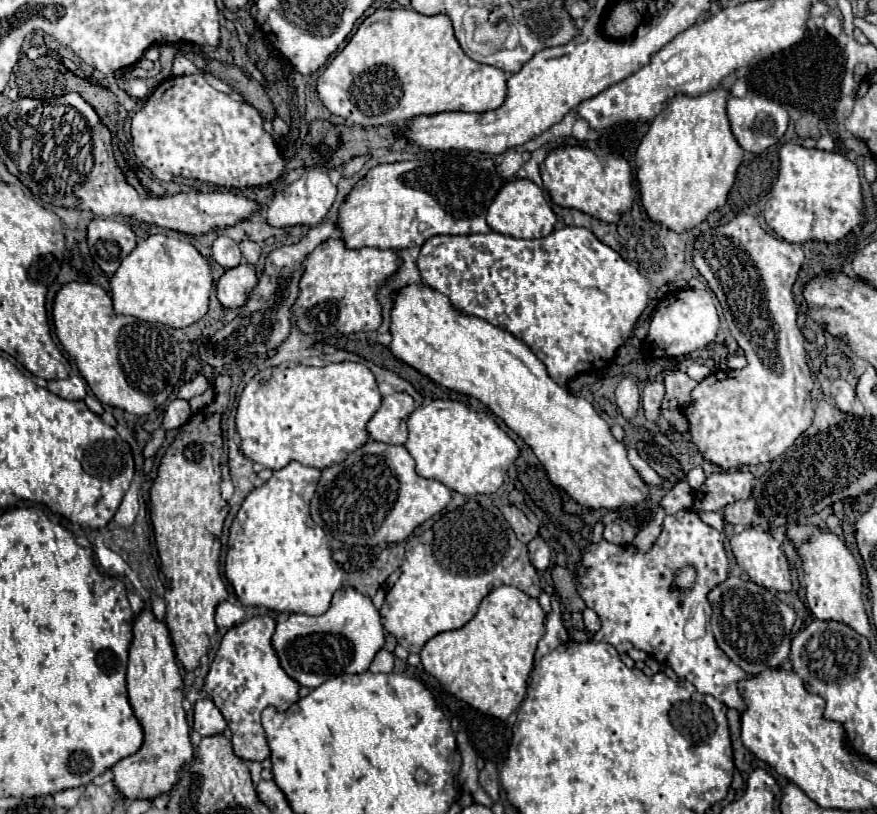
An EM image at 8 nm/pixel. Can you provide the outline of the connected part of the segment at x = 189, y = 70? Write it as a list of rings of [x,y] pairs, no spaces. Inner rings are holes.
[[[175,54],[175,60],[173,60],[173,76],[183,76],[183,74],[199,74],[199,70],[185,56]]]

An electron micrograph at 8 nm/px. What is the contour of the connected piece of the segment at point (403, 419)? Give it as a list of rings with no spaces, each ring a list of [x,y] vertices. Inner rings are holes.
[[[393,392],[383,398],[381,408],[369,420],[369,436],[385,444],[405,444],[409,436],[407,420],[415,412],[415,400],[405,392]]]

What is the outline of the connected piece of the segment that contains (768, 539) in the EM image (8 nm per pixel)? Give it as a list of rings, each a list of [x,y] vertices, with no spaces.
[[[745,528],[739,534],[733,534],[733,538],[729,540],[731,544],[731,552],[735,556],[735,562],[739,564],[739,568],[743,572],[749,574],[749,578],[769,590],[777,590],[777,592],[789,592],[791,590],[791,576],[789,576],[789,562],[785,558],[785,552],[781,550],[779,542],[763,530],[755,530],[755,528]]]

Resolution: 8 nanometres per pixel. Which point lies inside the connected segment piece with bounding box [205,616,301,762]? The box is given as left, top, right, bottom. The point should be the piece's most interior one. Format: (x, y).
(245, 677)

